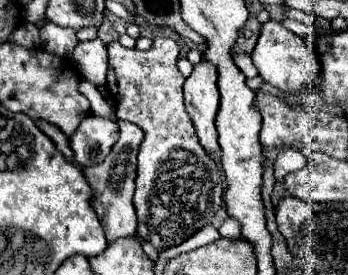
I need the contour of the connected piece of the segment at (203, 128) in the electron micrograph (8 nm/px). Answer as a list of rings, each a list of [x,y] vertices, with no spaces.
[[[200,62],[194,66],[194,72],[186,78],[184,84],[186,112],[190,114],[200,144],[208,154],[220,150],[216,134],[216,110],[220,108],[220,92],[216,78],[216,68],[208,62]]]

